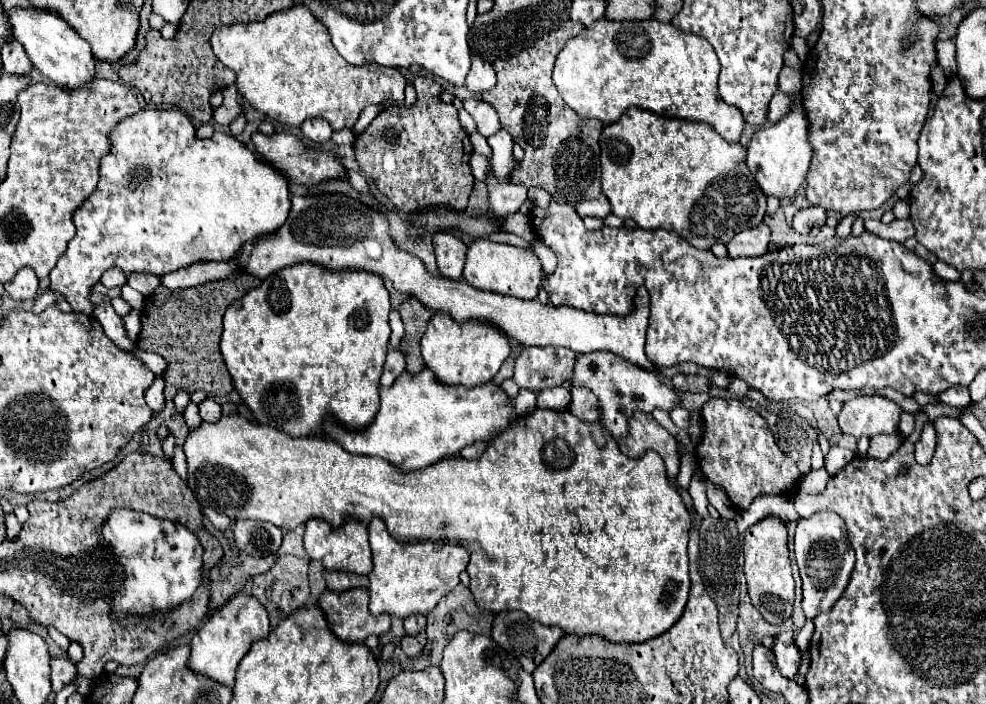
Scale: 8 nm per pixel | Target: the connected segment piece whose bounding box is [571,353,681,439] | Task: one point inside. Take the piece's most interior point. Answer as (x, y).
(621, 387)

